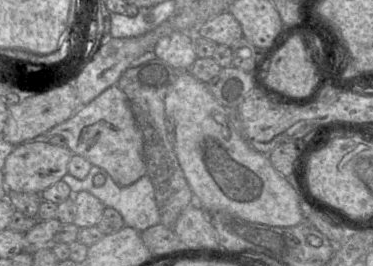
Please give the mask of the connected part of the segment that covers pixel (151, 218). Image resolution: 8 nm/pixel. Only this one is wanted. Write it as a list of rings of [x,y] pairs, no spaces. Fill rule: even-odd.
[[[93,165],[87,177],[83,180],[78,180],[69,173],[64,175],[62,180],[70,187],[73,194],[87,191],[98,198],[105,207],[111,207],[117,210],[122,216],[125,226],[134,228],[138,232],[143,232],[152,226],[160,224],[160,213],[155,200],[154,186],[147,174],[135,183],[122,187],[114,182],[106,170]],[[98,174],[104,176],[105,183],[102,186],[96,187],[93,184],[93,178]]]

